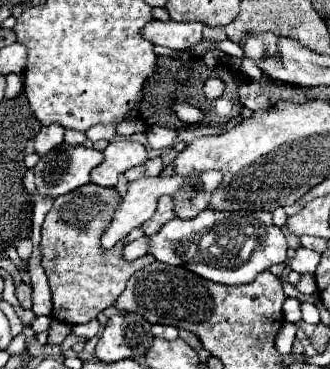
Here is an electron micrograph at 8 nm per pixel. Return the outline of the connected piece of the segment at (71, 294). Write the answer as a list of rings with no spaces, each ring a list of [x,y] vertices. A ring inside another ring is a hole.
[[[89,183],[85,187],[73,189],[67,195],[59,195],[47,213],[41,229],[41,265],[49,279],[53,301],[51,317],[55,321],[67,325],[89,323],[97,317],[97,313],[115,303],[115,299],[123,293],[127,279],[137,269],[153,263],[151,255],[127,261],[123,257],[123,241],[119,241],[119,245],[115,245],[111,251],[99,245],[103,229],[111,225],[111,215],[115,215],[119,197],[121,195],[115,187],[103,189],[101,185]]]

